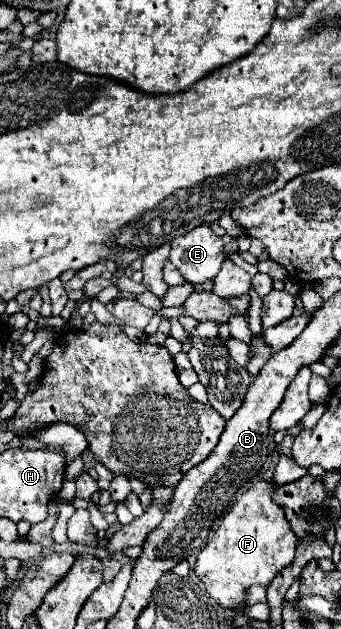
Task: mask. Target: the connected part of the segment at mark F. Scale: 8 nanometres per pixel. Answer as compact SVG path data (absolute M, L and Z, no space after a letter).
M259 480L253 484L239 502L223 516L213 538L199 552L195 572L207 586L211 598L223 608L245 608L245 590L251 584L271 584L275 574L293 562L297 536L289 526L281 506L273 500L277 490L275 482Z

